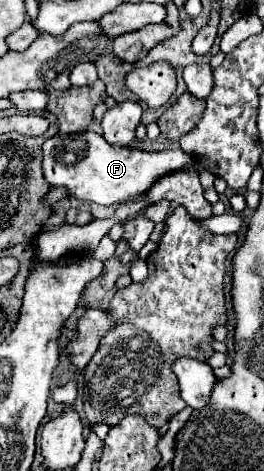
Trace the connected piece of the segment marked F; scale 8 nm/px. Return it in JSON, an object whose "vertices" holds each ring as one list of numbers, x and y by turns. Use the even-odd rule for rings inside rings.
{"vertices":[[94,131,56,135,44,143,44,177,52,187,66,187,70,195,82,201,96,201,100,205,114,205,136,195,144,195,160,177,192,169,198,173,200,183,208,189,214,183,212,173,198,161,196,155,184,153,182,149,168,149,158,153,140,151,134,147,110,145,102,135]]}

